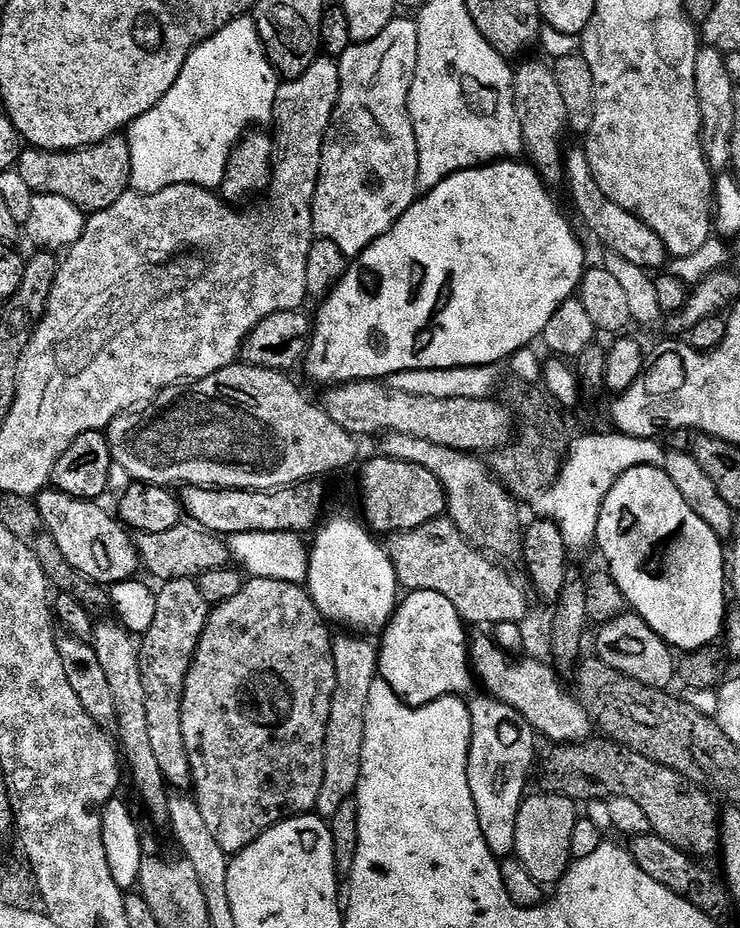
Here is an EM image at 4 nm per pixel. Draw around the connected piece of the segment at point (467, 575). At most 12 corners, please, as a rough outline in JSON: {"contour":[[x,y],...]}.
{"contour":[[451,520],[393,532],[401,589],[465,625],[520,624],[524,592]]}

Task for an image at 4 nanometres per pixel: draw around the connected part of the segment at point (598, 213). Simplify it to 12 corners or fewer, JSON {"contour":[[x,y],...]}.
{"contour":[[583,147],[564,180],[584,224],[613,256],[663,269],[664,243],[592,178]]}

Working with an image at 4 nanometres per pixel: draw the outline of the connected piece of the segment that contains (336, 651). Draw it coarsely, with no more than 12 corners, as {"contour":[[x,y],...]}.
{"contour":[[371,639],[332,641],[336,689],[315,811],[331,818],[360,781]]}

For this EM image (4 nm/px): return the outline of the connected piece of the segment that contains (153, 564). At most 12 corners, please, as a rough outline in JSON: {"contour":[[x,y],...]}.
{"contour":[[188,522],[139,533],[143,571],[191,580],[230,564],[219,535]]}

